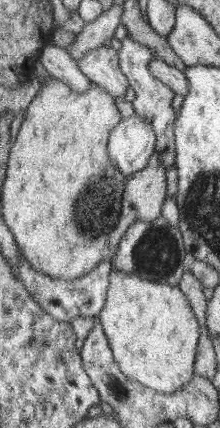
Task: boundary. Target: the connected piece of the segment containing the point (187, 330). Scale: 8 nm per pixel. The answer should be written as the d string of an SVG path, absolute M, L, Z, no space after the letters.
M112 271L106 302L99 312L98 321L109 341L118 369L127 378L135 380L149 390L163 394L179 393L189 381L192 381L195 375L194 366L200 327L189 301L178 286L147 281L123 271Z

